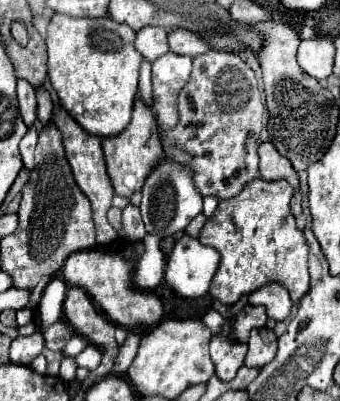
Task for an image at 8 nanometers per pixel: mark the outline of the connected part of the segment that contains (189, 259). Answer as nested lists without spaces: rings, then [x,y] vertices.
[[[184,235],[172,249],[166,263],[166,283],[182,297],[204,297],[210,289],[220,255],[214,247]]]

